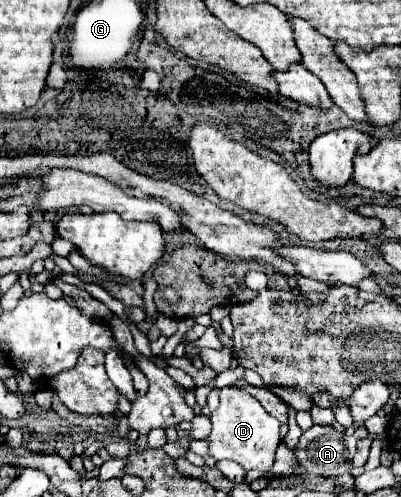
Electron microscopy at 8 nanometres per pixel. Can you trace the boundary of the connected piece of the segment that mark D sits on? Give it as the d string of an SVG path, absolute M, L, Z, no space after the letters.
M227 386L219 392L221 404L211 412L211 434L207 436L209 454L215 460L233 460L245 470L271 470L275 462L275 450L279 446L279 422L267 414L267 410L247 394L245 390Z

